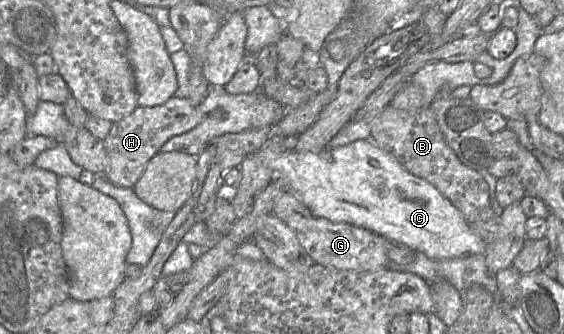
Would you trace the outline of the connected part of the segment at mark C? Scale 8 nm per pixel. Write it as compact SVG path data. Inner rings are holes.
M357 140L341 147L325 147L318 153L296 152L274 162L274 179L282 180L313 215L335 223L348 223L373 231L421 252L431 259L485 254L487 243L471 228L462 212L427 180L410 173L372 140Z

